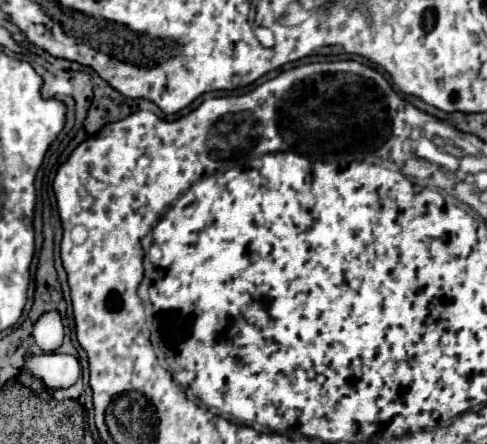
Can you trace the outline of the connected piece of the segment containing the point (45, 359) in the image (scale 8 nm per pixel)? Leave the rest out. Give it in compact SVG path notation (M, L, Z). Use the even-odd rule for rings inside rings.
M41 353L41 355L25 357L23 371L39 379L49 391L67 389L75 385L75 381L81 375L75 357L61 355L61 353Z

